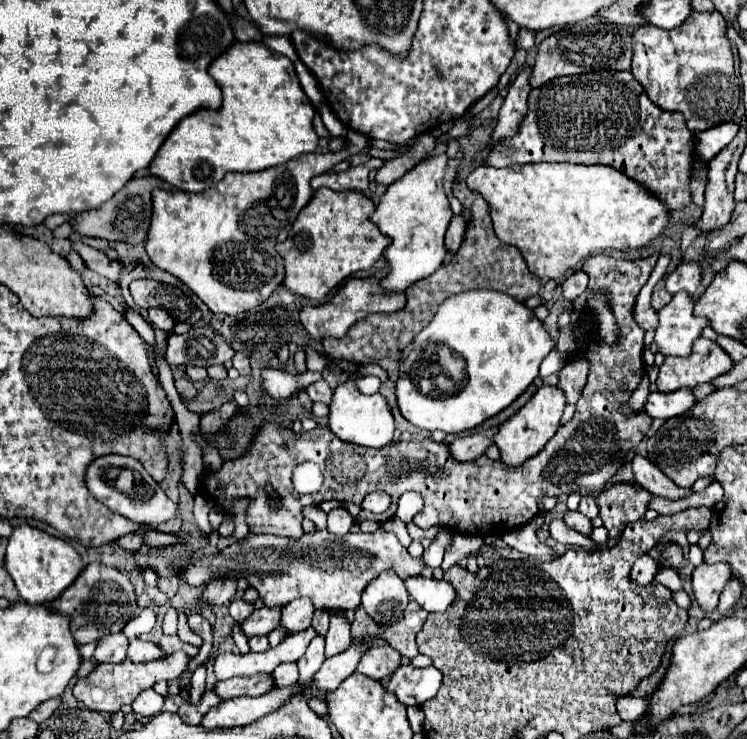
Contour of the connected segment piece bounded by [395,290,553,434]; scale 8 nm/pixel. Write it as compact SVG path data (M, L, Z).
M469 290L447 298L429 326L415 338L421 342L427 338L431 344L445 344L467 362L467 386L449 398L421 394L419 386L413 386L403 368L397 380L395 396L403 418L415 428L427 432L441 430L445 434L471 430L507 408L537 378L541 360L553 348L549 334L535 318L533 310L497 290Z

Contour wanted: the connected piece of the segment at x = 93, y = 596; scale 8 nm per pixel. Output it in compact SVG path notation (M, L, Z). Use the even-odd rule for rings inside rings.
M101 562L89 564L81 578L77 578L65 594L61 594L53 604L49 604L53 612L65 614L71 620L71 630L77 646L95 642L105 634L117 634L125 628L125 624L137 616L137 598L133 594L133 586L125 574L121 574L113 566L105 566Z

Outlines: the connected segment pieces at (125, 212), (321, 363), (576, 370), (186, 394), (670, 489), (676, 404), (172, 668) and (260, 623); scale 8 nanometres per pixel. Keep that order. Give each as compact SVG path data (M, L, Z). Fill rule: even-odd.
M155 176L133 178L99 208L73 216L71 224L73 224L75 232L79 232L81 236L97 236L107 242L129 242L129 244L145 242L147 230L149 230L149 220L151 220L151 192L157 186L171 190L171 186L167 182L163 182Z
M311 345L305 348L307 355L307 369L310 371L322 372L326 365L326 358L315 351Z
M567 362L561 372L559 372L559 388L565 392L567 396L567 402L575 404L581 396L581 390L587 382L587 372L589 372L589 366L585 366L585 362Z
M181 378L181 380L177 380L175 382L175 388L177 388L177 392L179 392L179 396L181 398L185 398L185 400L191 400L191 398L195 398L195 386L193 386L193 382L191 380L187 380L187 378Z
M643 456L633 458L631 466L633 466L635 482L637 482L641 488L645 488L647 492L655 494L655 496L663 496L663 498L677 500L677 498L683 498L683 496L689 496L689 494L691 494L691 490L679 488L673 480L665 478L665 474L661 474L661 470L657 470L657 466L653 466L653 464L651 464L647 458L643 458Z
M689 388L677 390L677 392L669 392L669 394L651 392L649 398L647 398L647 402L645 402L645 406L643 406L643 412L649 414L649 418L667 420L667 418L683 414L693 404L695 404L695 398L693 398L693 394L691 394Z
M176 651L165 660L153 660L153 662L133 664L131 660L125 660L121 664L97 664L87 678L77 680L77 684L73 686L73 696L79 702L83 702L89 710L95 710L101 714L113 714L121 710L123 704L131 704L141 690L151 688L155 682L179 678L191 659L183 651Z
M259 608L255 610L243 624L241 630L247 638L255 638L255 636L269 636L271 630L275 630L279 626L279 616L281 616L281 608Z

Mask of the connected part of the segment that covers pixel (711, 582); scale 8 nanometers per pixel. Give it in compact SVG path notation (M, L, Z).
M701 564L691 574L693 596L705 612L717 608L723 586L729 582L731 572L727 564Z

